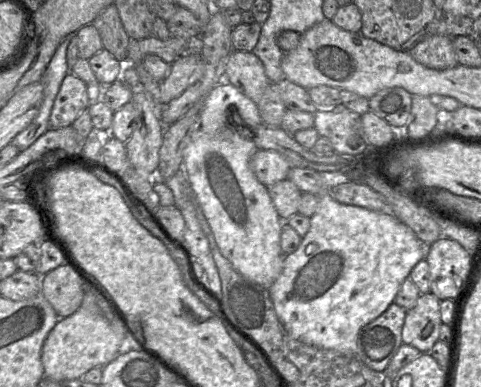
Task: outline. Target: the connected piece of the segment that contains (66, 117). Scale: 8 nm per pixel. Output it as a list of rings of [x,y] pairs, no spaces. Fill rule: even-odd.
[[[69,72],[63,79],[55,98],[49,119],[50,129],[71,126],[89,105],[87,84]]]

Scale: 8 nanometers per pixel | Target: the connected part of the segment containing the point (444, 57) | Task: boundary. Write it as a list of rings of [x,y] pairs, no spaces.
[[[433,35],[417,43],[410,55],[425,67],[445,70],[458,65],[451,37]]]

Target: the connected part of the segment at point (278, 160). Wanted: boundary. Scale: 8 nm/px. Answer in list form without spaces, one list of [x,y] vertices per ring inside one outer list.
[[[258,150],[251,158],[256,178],[266,187],[287,179],[292,168],[289,161],[273,150]]]

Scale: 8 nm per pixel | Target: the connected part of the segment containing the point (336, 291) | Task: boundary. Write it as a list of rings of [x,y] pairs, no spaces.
[[[322,172],[324,193],[317,194],[318,206],[311,227],[299,248],[286,255],[280,276],[269,288],[270,298],[285,334],[305,344],[357,357],[357,339],[361,329],[382,315],[415,267],[425,259],[427,246],[393,215],[345,205],[336,201],[331,190],[349,181],[343,172]]]

